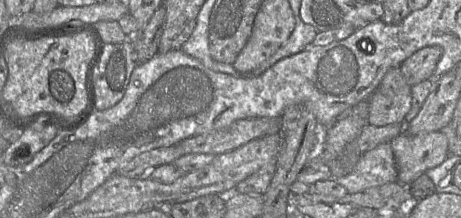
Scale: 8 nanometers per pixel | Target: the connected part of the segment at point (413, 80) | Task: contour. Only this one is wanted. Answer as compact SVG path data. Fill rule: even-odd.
M427 46L419 49L400 65L401 74L410 86L431 79L442 55L439 46Z

